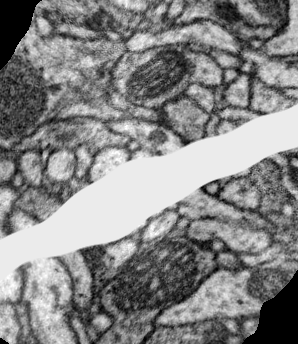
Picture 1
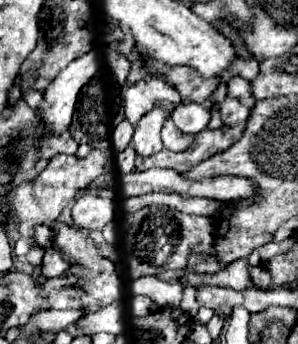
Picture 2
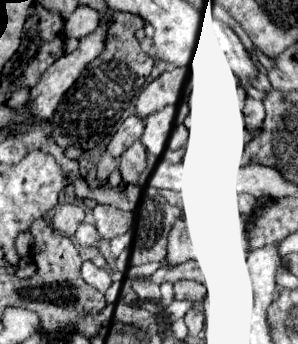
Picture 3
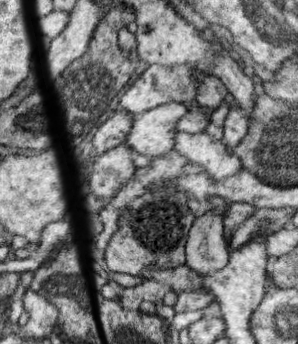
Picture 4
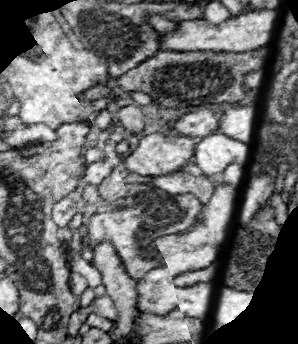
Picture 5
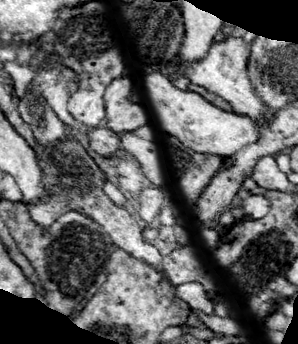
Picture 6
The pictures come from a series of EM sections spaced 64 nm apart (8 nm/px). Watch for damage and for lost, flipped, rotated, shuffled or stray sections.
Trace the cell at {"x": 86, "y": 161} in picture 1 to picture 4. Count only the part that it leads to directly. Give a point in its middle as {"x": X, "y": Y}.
{"x": 215, "y": 158}

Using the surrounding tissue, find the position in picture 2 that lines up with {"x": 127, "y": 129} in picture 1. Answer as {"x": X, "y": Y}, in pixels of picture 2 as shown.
{"x": 145, "y": 180}

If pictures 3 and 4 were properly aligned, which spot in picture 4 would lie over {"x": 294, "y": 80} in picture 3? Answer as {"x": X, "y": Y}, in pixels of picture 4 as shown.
{"x": 283, "y": 88}

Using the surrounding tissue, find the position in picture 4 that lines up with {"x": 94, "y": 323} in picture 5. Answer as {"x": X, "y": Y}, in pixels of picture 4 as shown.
{"x": 187, "y": 320}

